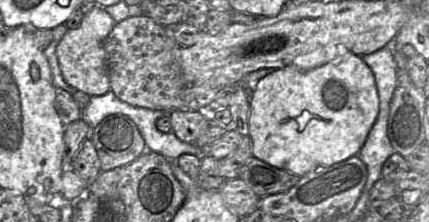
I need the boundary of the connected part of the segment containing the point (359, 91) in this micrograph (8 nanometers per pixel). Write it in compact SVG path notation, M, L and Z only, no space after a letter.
M345 52L337 60L308 71L302 71L291 65L284 68L275 69L273 72L258 81L256 89L254 90L253 96L251 98L249 135L252 140L253 156L273 167L287 170L299 177L305 176L306 174L315 171L318 167L331 166L335 163L339 163L350 157L358 155L369 135L374 122L376 121L378 112L379 97L375 77L372 70L363 61L361 56L355 55L351 52Z

